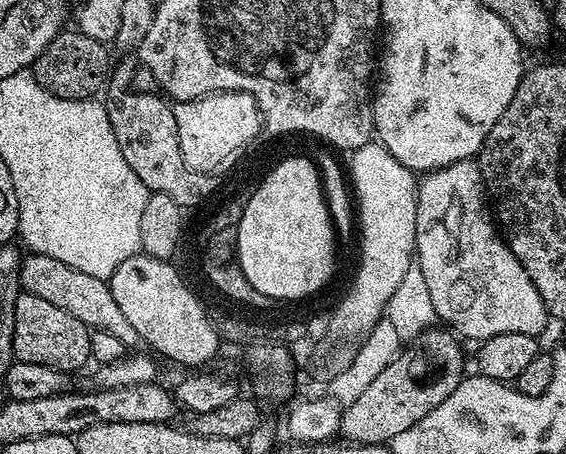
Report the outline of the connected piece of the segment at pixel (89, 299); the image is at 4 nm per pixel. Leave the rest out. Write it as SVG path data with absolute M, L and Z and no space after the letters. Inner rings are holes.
M28 252L23 257L19 268L20 290L29 295L37 295L53 303L53 307L61 307L61 311L69 311L73 319L81 319L81 323L92 331L108 333L131 351L138 350L141 342L133 323L125 319L117 299L113 299L110 284L97 275L85 275L85 271L77 271L77 267L69 267L69 263L61 263L61 259L49 259L49 255Z

